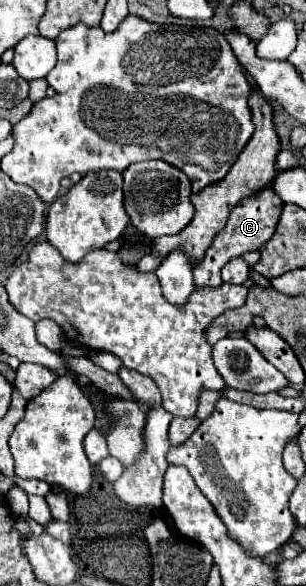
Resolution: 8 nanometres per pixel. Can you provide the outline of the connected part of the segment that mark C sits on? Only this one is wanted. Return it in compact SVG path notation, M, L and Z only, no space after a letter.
M263 188L263 190L255 192L253 196L241 200L235 206L235 210L231 212L231 216L227 220L227 226L215 236L215 240L209 246L209 250L205 252L203 260L193 266L195 286L217 286L217 284L223 284L221 268L231 258L237 258L237 256L241 256L245 252L251 252L251 250L259 250L275 234L275 228L277 228L279 218L281 218L281 210L283 210L283 202L271 188Z

